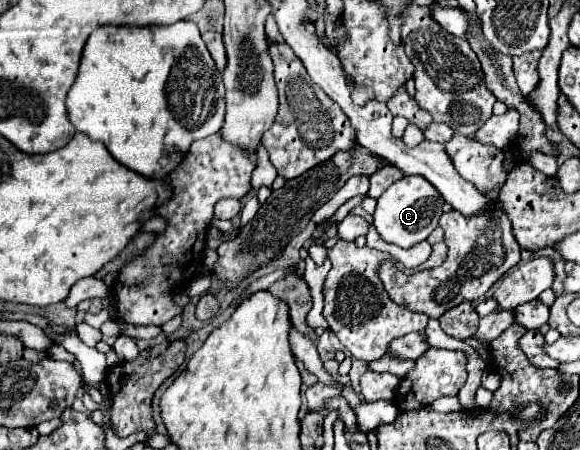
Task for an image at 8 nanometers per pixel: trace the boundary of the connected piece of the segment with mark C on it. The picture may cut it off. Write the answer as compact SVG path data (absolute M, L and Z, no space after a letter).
M404 176L402 180L394 182L380 198L374 212L374 226L382 240L396 244L400 248L410 248L430 236L430 232L438 226L438 218L442 214L444 200L436 194L436 188L418 176Z

